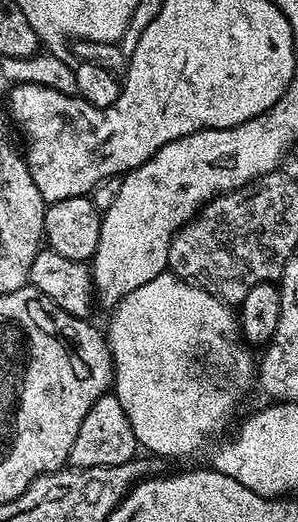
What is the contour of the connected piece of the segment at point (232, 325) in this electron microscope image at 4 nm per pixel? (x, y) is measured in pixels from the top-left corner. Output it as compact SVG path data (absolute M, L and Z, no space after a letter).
M166 270L151 278L151 282L143 282L139 290L131 290L112 312L107 327L113 355L112 391L127 414L127 422L131 422L138 445L146 453L162 458L191 455L197 448L193 440L203 439L224 422L225 415L237 404L237 388L243 387L248 380L250 383L255 368L255 356L253 360L234 309L210 292L188 284Z

